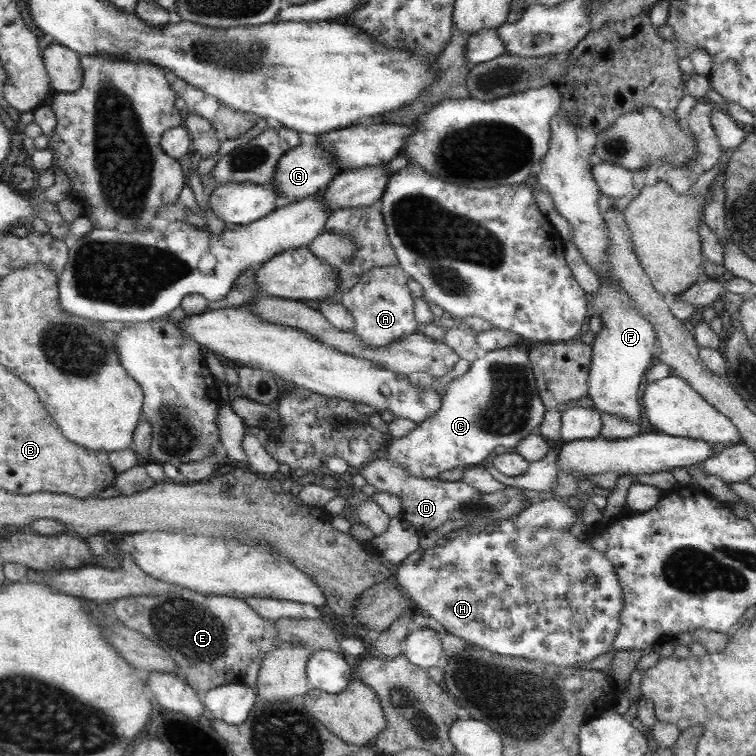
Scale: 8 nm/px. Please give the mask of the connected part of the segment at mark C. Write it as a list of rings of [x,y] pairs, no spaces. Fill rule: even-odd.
[[[502,348],[487,352],[483,358],[471,363],[470,370],[460,378],[456,378],[446,386],[446,394],[442,396],[441,408],[434,417],[419,423],[405,437],[392,439],[385,445],[381,458],[394,462],[396,466],[405,467],[410,474],[420,478],[436,478],[444,470],[481,466],[485,458],[496,446],[514,448],[520,440],[538,430],[546,414],[545,401],[540,392],[536,392],[536,382],[532,374],[528,352],[524,348]]]

